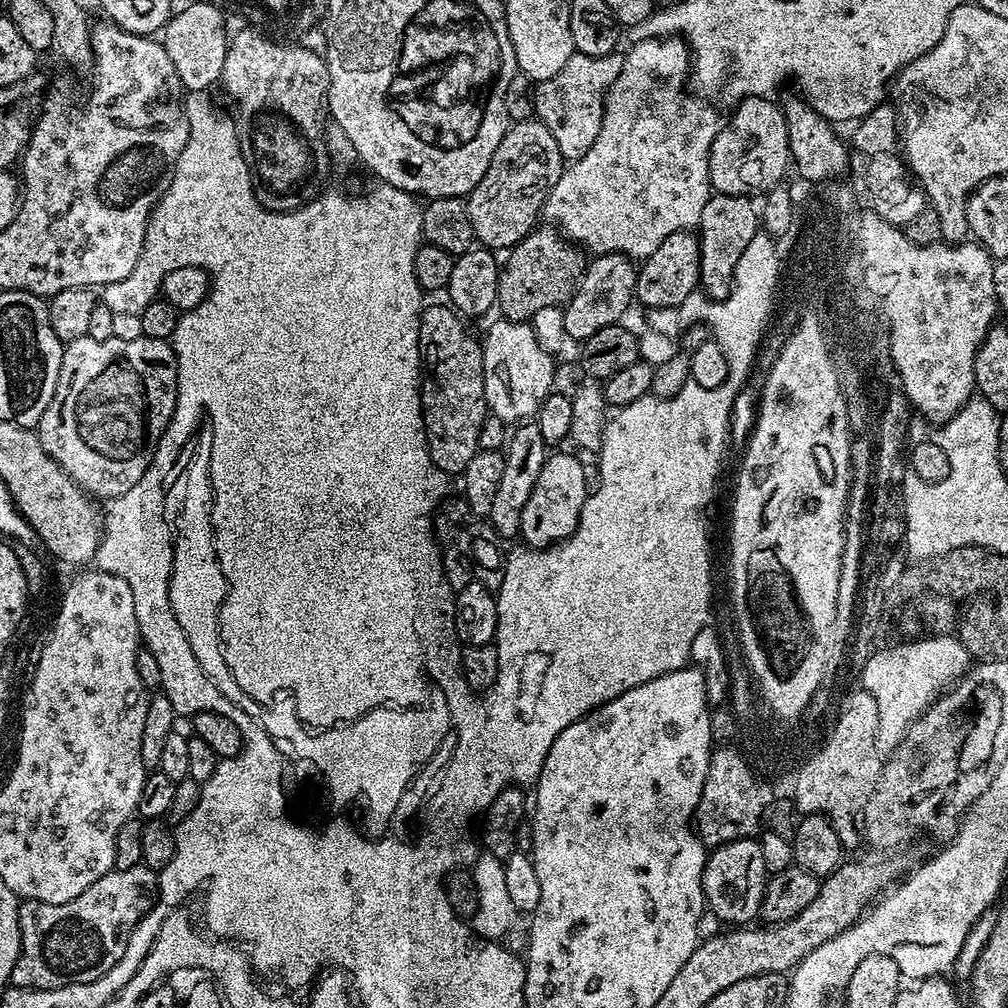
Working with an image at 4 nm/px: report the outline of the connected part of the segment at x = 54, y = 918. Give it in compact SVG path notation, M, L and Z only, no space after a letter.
M143 862L130 866L130 870L118 870L113 868L112 871L102 874L102 878L98 878L98 882L94 882L94 886L86 886L86 890L82 890L82 894L78 894L78 898L70 898L70 902L62 902L61 904L47 904L46 902L38 902L37 900L24 900L20 904L20 953L18 954L18 962L14 962L14 970L12 971L12 979L10 981L13 988L61 988L67 984L81 984L82 982L94 982L94 978L102 978L102 974L106 974L106 970L110 970L114 966L114 962L118 962L118 958L122 958L124 953L124 939L132 928L139 922L142 917L153 911L152 906L158 896L158 876Z

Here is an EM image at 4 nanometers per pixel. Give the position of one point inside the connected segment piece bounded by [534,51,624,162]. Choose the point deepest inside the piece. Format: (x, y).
(571, 104)

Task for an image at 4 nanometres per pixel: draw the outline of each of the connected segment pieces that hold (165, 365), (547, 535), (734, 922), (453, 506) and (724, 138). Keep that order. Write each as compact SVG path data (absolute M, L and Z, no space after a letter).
M95 334L79 336L64 344L54 398L50 398L38 425L42 450L89 496L111 502L138 486L146 474L153 463L152 448L159 449L160 439L169 431L175 405L176 355L168 340L139 336L134 342L122 342L99 340Z
M571 451L560 452L557 456L549 455L542 466L542 474L538 474L538 482L534 482L534 491L530 493L530 502L522 510L522 526L519 539L529 548L550 548L553 544L561 544L574 534L580 521L582 506L590 493L586 490L586 478L583 476L583 463Z
M745 838L732 840L728 844L720 844L707 853L702 874L704 887L704 902L709 913L713 912L720 920L725 920L728 926L748 926L752 919L760 916L760 907L764 901L764 886L768 882L770 873L766 870L766 862L762 862L762 850L759 839Z
M463 498L445 499L434 516L434 535L440 545L440 563L443 579L448 581L449 589L459 590L471 580L485 584L487 588L499 589L504 577L505 553L500 553L498 535L485 517L474 514Z
M746 96L735 105L728 125L717 131L708 155L708 180L712 183L713 193L734 194L749 198L767 194L781 183L784 171L790 168L788 154L788 127L784 117L784 109L775 99L767 96Z

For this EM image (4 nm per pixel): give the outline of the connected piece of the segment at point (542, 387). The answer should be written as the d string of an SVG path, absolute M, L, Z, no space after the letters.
M496 318L496 321L488 328L488 333L482 336L482 347L484 349L484 393L491 415L502 418L505 422L524 422L535 417L536 411L542 406L542 402L553 391L554 370L556 364L552 356L540 345L536 337L533 325L518 320L505 320Z

